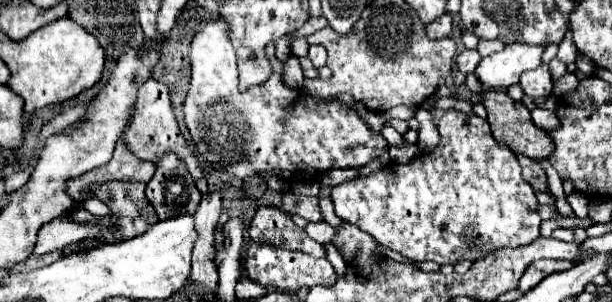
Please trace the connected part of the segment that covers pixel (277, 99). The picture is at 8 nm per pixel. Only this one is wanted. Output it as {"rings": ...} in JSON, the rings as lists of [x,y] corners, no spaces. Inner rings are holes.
{"rings":[[[210,21],[194,35],[190,45],[192,81],[184,101],[184,117],[204,161],[240,179],[262,171],[282,177],[284,171],[290,171],[294,177],[312,181],[328,169],[362,167],[388,151],[386,139],[338,99],[294,99],[308,97],[308,93],[288,89],[282,83],[284,63],[276,57],[274,45],[268,45],[268,59],[274,75],[264,85],[242,93],[238,91],[236,54],[228,37],[228,23]]]}

